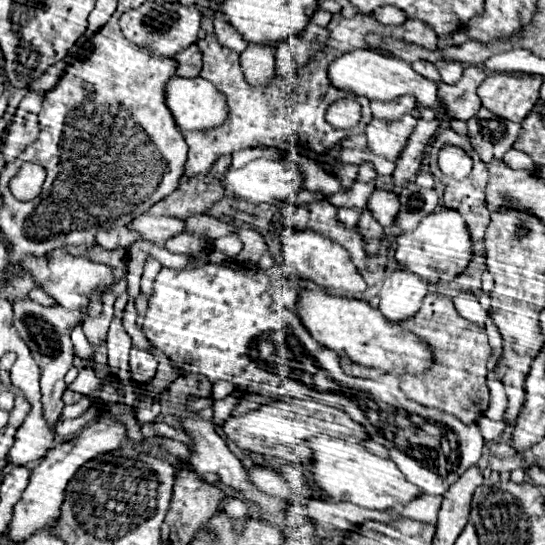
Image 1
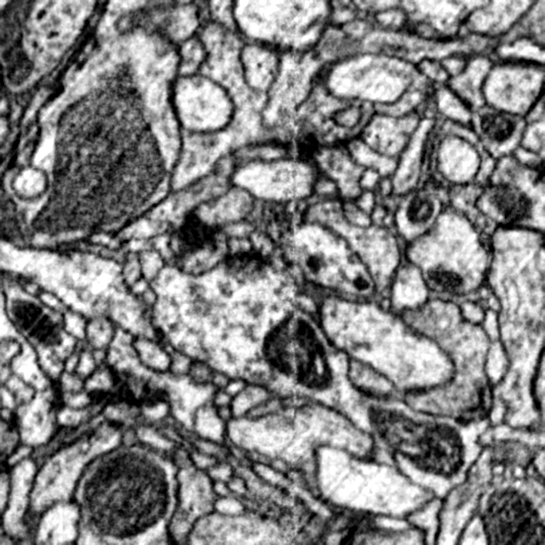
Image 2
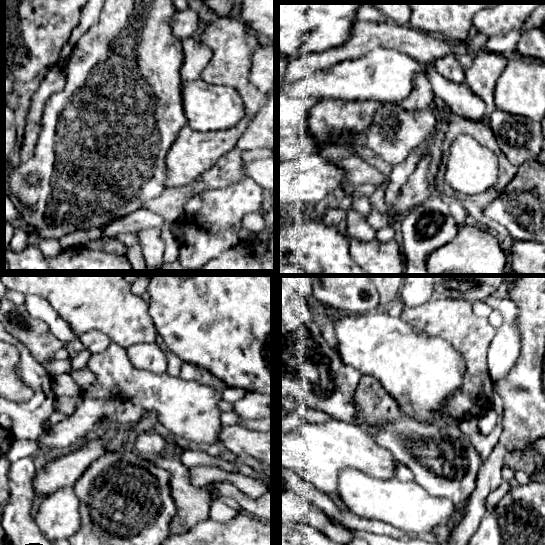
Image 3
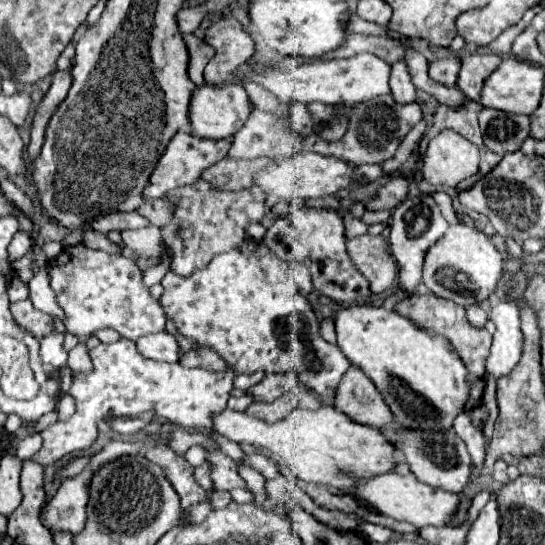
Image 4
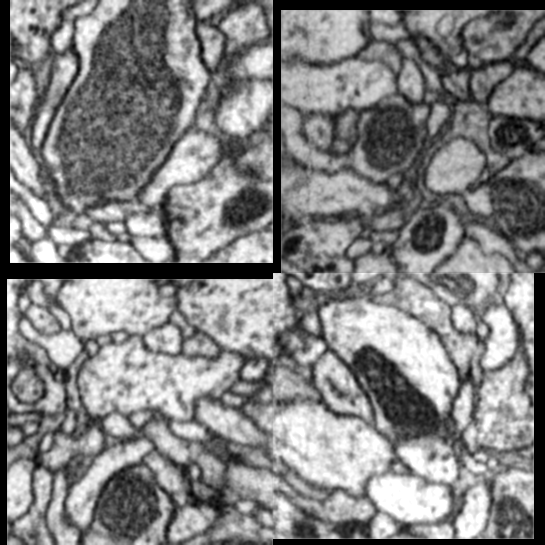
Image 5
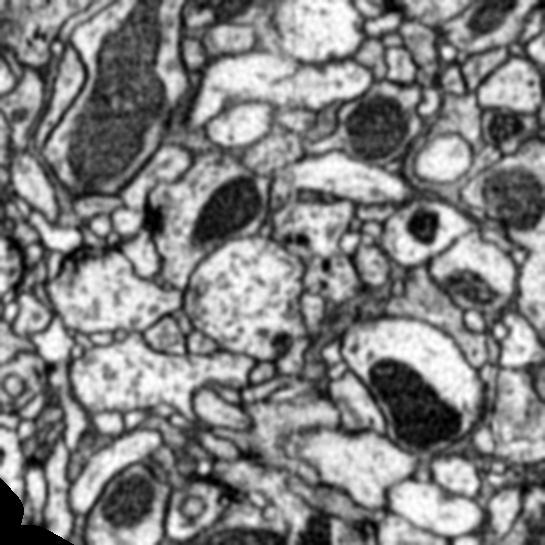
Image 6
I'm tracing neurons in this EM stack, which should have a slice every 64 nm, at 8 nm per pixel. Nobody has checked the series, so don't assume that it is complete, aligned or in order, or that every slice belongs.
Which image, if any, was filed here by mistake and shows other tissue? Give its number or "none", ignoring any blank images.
none

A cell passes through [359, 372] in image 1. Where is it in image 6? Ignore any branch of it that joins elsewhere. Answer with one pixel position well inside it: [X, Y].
[360, 411]

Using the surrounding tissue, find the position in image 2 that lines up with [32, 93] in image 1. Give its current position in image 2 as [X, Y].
[27, 102]

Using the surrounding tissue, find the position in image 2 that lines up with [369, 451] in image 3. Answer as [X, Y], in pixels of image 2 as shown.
[357, 438]

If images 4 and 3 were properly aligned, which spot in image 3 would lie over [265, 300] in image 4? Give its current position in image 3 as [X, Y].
[258, 309]

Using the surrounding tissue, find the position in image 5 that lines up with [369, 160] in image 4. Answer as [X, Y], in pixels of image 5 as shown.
[381, 174]

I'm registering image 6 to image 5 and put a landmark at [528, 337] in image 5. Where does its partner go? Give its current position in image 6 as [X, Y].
[540, 336]

